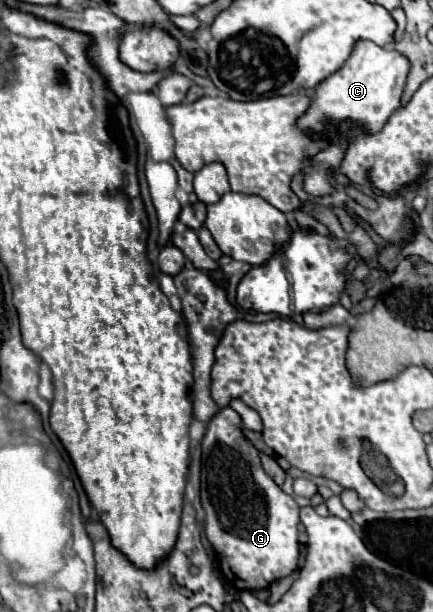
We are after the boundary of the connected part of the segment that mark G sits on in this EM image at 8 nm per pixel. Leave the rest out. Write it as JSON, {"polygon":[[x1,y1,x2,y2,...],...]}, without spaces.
{"polygon":[[229,405,221,407,207,423,201,449,201,505,205,511,205,535,217,553,223,577,239,591,257,591,291,575,297,569,301,555,297,539,299,505,263,471,259,451,243,435,241,415]]}

